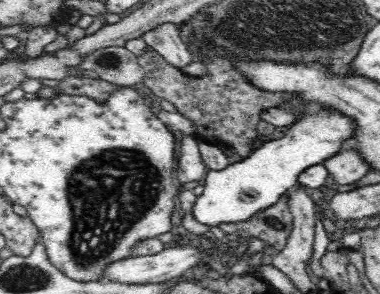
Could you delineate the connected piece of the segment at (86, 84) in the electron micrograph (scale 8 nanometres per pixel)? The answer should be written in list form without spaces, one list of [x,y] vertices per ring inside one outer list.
[[[68,77],[68,79],[64,79],[64,83],[58,89],[62,89],[62,93],[64,95],[70,95],[70,97],[86,97],[86,99],[92,99],[98,107],[106,107],[106,103],[110,101],[112,95],[118,95],[120,91],[124,91],[124,89],[112,85],[112,83],[100,81],[98,77],[96,79]]]

